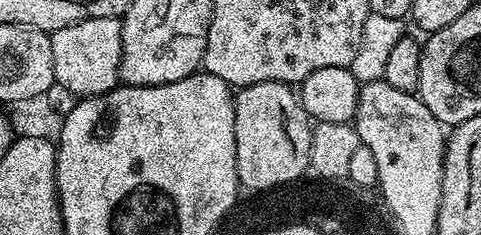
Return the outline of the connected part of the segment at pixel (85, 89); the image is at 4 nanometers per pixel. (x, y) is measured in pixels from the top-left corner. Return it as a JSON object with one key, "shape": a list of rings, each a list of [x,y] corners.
{"shape":[[[95,17],[53,31],[50,36],[54,55],[55,83],[70,90],[77,98],[105,94],[119,83],[122,52],[122,20]]]}

